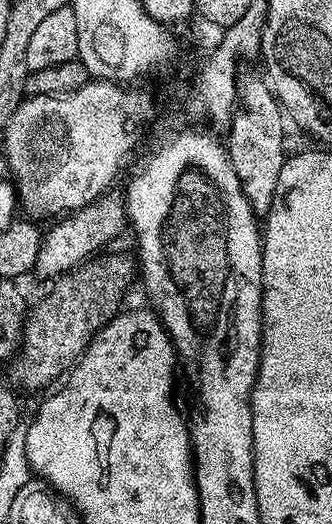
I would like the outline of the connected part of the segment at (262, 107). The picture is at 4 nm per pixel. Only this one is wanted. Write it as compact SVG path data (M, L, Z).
M260 73L249 74L246 78L244 75L237 88L235 109L227 127L227 149L231 168L235 168L235 176L239 176L243 196L247 196L247 204L251 204L253 213L258 216L268 215L275 200L275 184L279 184L279 172L283 172L287 157L285 126L287 122L281 104L273 97L264 77Z

